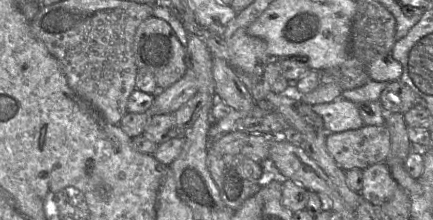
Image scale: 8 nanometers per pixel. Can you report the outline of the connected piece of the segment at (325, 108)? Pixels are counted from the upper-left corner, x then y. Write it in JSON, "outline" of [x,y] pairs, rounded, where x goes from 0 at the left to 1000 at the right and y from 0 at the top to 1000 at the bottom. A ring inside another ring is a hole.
{"outline":[[[790,441],[762,468],[723,477],[721,495],[744,532],[758,605],[829,586],[843,568],[827,477]]]}

